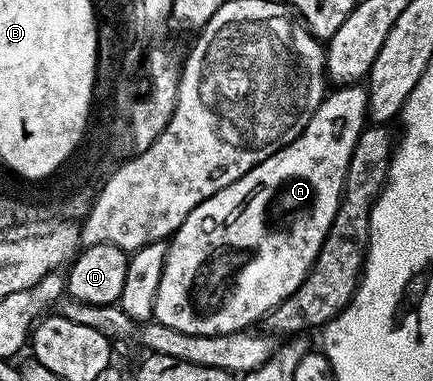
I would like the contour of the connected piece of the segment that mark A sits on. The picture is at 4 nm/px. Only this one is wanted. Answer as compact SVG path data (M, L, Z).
M364 85L342 86L326 93L321 101L321 107L311 116L305 131L293 141L290 146L285 146L279 152L275 152L267 160L260 162L255 168L251 168L239 180L235 180L227 188L215 192L199 208L195 208L183 220L183 224L175 231L173 237L168 239L167 245L169 251L163 264L163 276L159 280L159 292L155 296L156 321L167 324L184 334L194 334L195 336L215 336L216 334L230 334L236 330L249 330L252 322L260 323L270 310L274 310L280 302L307 276L307 272L313 267L314 260L319 256L323 248L323 240L329 235L329 229L333 226L333 221L337 215L337 210L341 206L341 193L345 190L345 177L347 176L347 164L351 160L351 152L357 143L357 137L367 125L367 107L369 105L369 96Z

